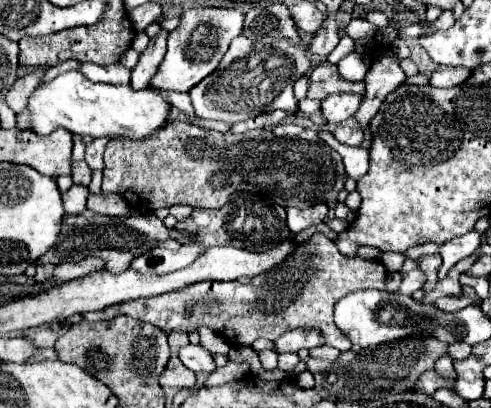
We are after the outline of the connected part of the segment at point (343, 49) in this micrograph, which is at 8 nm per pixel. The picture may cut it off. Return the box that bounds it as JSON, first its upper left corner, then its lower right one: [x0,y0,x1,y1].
[328,35,354,63]

